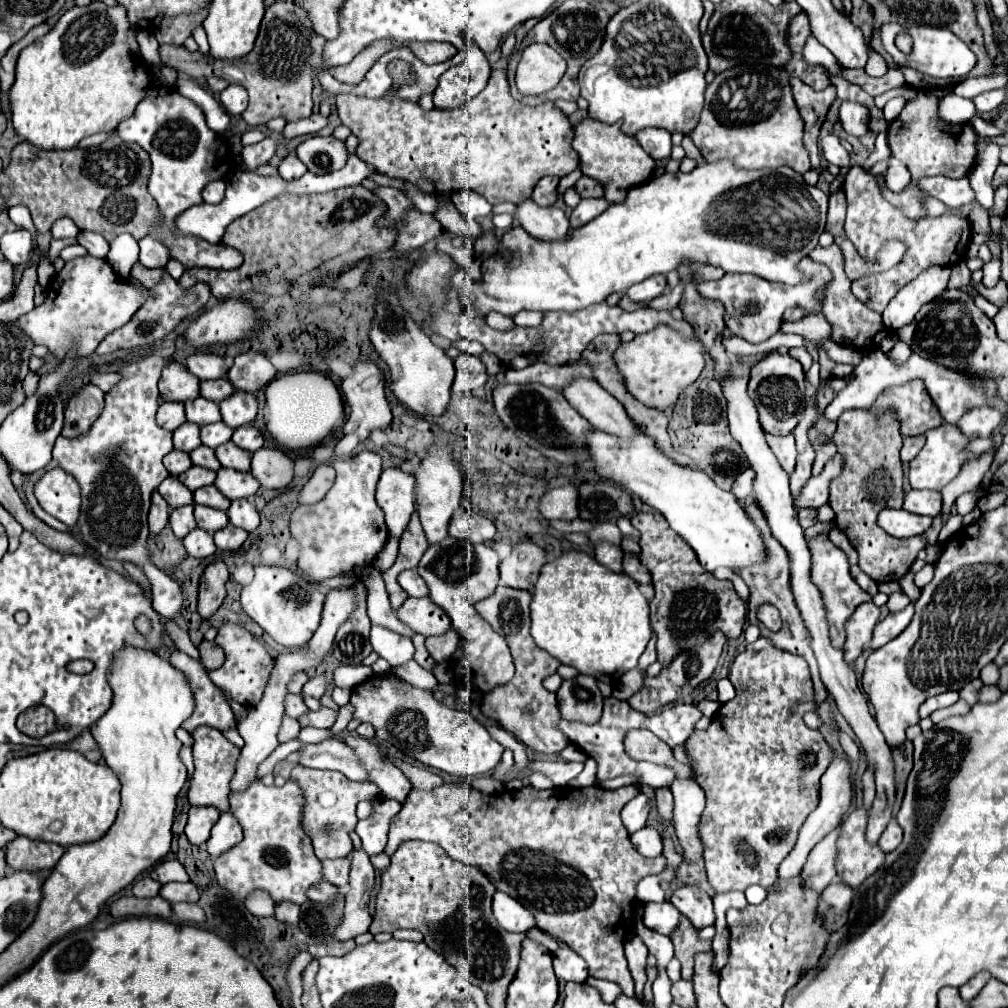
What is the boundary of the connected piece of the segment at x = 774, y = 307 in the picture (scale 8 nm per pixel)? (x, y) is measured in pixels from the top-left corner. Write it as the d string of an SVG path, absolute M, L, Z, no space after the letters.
M809 258L801 260L799 268L803 268L803 272L807 272L807 276L811 276L811 282L805 286L787 288L785 284L761 280L759 276L751 276L751 274L725 274L721 280L701 282L699 294L703 298L719 298L725 306L727 328L735 336L741 336L743 340L747 340L751 344L759 344L759 342L765 342L767 338L771 338L779 330L779 326L783 322L783 312L787 308L805 306L811 310L819 310L817 292L827 286L827 282L831 280L831 272L827 272L827 268L823 268L821 264L811 262Z

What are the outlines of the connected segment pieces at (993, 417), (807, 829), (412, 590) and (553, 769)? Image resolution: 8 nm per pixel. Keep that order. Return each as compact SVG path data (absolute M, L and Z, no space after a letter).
M973 408L973 412L967 412L957 426L969 440L991 438L993 430L1003 422L1003 418L1005 414L997 408Z
M833 752L833 760L831 760L829 768L827 768L827 772L821 776L819 796L821 796L819 806L809 814L809 818L807 818L805 824L801 826L801 830L799 830L799 840L797 840L793 852L779 864L779 878L791 878L791 876L799 874L801 868L803 868L803 864L807 862L807 856L809 856L809 852L813 850L813 846L815 846L819 840L823 840L823 836L827 836L831 830L835 830L835 828L843 822L843 818L845 818L845 814L847 814L849 806L851 806L851 800L853 800L851 764L847 762L845 756L839 756L837 752Z
M403 570L399 576L397 576L397 582L399 586L409 594L409 596L427 596L429 590L427 590L427 584L425 580L417 574L417 570Z
M531 762L529 770L531 772L543 772L545 776L549 776L555 786L565 786L569 784L573 778L577 778L577 774L581 772L581 764L579 762Z

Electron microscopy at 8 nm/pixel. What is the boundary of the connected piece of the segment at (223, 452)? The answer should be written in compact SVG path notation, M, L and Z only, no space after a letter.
M225 442L219 448L215 448L215 454L221 462L223 468L233 468L233 470L241 470L247 472L249 464L251 464L251 454L245 452L243 448L235 446L233 442Z

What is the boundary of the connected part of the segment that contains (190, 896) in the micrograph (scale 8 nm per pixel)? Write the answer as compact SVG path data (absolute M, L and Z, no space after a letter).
M169 882L161 886L159 896L163 896L169 902L197 902L199 892L193 882Z

